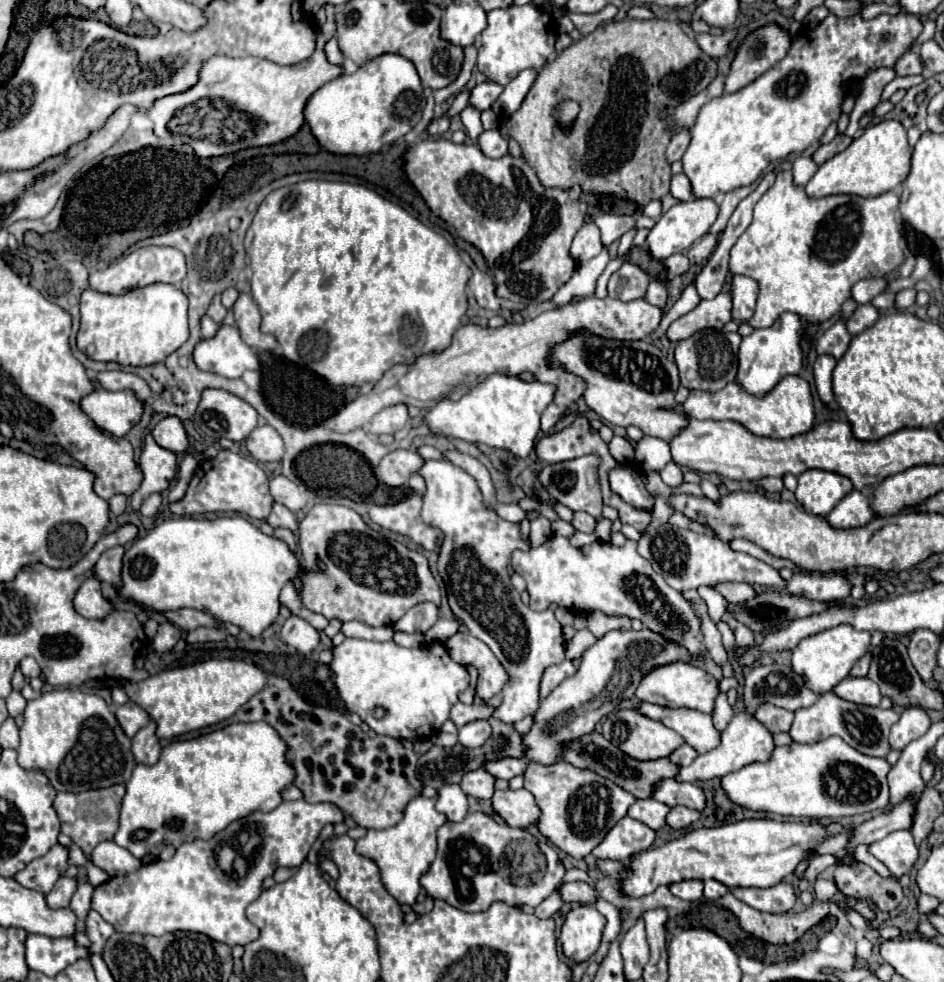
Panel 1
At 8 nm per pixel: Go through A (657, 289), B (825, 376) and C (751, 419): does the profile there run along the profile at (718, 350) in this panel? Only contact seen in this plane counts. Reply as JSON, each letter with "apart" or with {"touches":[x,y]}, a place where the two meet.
{"A":"apart","B":"apart","C":{"touches":[712,391]}}

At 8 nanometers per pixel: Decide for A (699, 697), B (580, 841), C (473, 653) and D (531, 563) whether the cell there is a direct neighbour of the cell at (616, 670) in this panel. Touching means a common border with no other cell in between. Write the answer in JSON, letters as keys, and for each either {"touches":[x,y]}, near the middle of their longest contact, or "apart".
{"A":{"touches":[656,667]},"B":{"touches":[544,765]},"C":"apart","D":{"touches":[670,642]}}

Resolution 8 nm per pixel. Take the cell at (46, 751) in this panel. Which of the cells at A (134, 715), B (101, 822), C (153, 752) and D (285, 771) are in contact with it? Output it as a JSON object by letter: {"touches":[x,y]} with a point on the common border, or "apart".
{"A":{"touches":[120,725]},"B":{"touches":[90,789]},"C":{"touches":[131,752]},"D":{"touches":[131,774]}}

